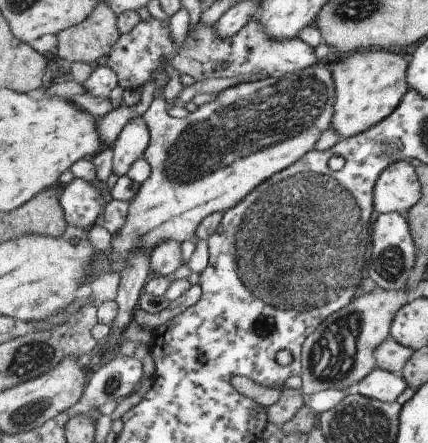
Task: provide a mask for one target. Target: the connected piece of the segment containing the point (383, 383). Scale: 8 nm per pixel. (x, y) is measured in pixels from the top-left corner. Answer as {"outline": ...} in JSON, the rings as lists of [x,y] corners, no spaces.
{"outline":[[[377,367],[365,379],[357,383],[355,392],[371,399],[393,403],[407,389],[405,381],[403,375],[399,377],[393,372]]]}

